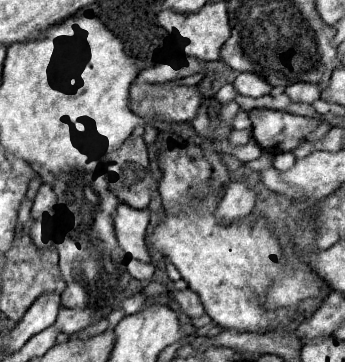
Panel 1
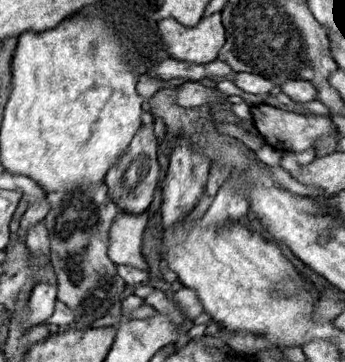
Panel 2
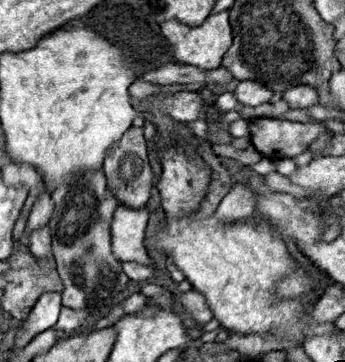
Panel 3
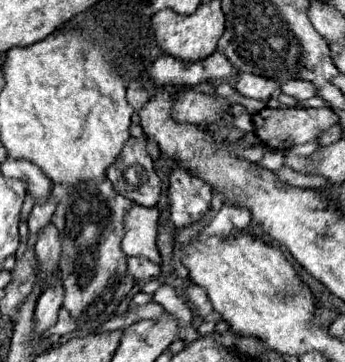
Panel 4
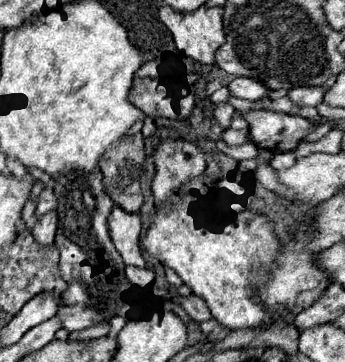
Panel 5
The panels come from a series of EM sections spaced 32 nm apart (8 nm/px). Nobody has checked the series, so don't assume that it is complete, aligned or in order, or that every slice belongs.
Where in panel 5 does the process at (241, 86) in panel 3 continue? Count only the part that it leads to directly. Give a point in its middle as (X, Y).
(242, 88)

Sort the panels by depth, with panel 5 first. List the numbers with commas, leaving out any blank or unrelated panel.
5, 1, 3, 2, 4

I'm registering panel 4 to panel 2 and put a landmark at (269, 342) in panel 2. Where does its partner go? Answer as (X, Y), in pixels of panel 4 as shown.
(269, 347)

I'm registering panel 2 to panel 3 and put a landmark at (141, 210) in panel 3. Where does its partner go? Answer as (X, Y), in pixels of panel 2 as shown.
(139, 217)

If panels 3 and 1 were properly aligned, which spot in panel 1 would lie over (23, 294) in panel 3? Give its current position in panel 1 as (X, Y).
(22, 292)

